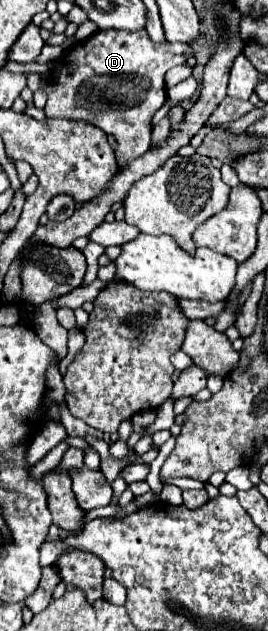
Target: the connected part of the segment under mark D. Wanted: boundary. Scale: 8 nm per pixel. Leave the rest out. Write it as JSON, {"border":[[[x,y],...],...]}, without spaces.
{"border":[[[96,31],[86,41],[76,41],[64,57],[52,61],[56,77],[52,77],[52,67],[48,73],[26,73],[28,89],[46,91],[48,103],[44,113],[48,117],[88,121],[104,133],[110,133],[118,141],[118,163],[128,165],[150,149],[150,121],[166,103],[166,71],[186,63],[192,55],[186,43],[154,45],[146,31]]]}

